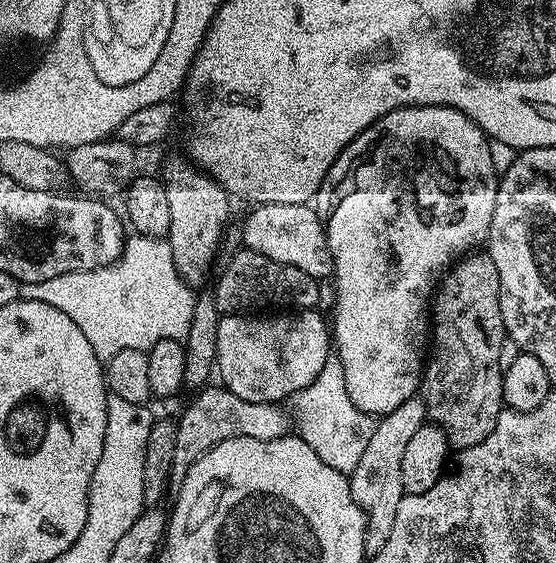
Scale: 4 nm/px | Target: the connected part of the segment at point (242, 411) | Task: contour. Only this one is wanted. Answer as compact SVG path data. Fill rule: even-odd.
M208 384L202 387L192 398L195 399L184 408L183 415L178 415L177 418L179 427L177 428L177 445L175 445L173 468L171 469L172 487L178 488L182 486L187 481L187 473L199 463L201 456L205 456L213 447L225 440L252 438L253 440L268 442L269 440L286 438L292 433L292 415L282 405L273 402L241 400L241 396L233 396L233 392L229 392L227 387L222 384Z

